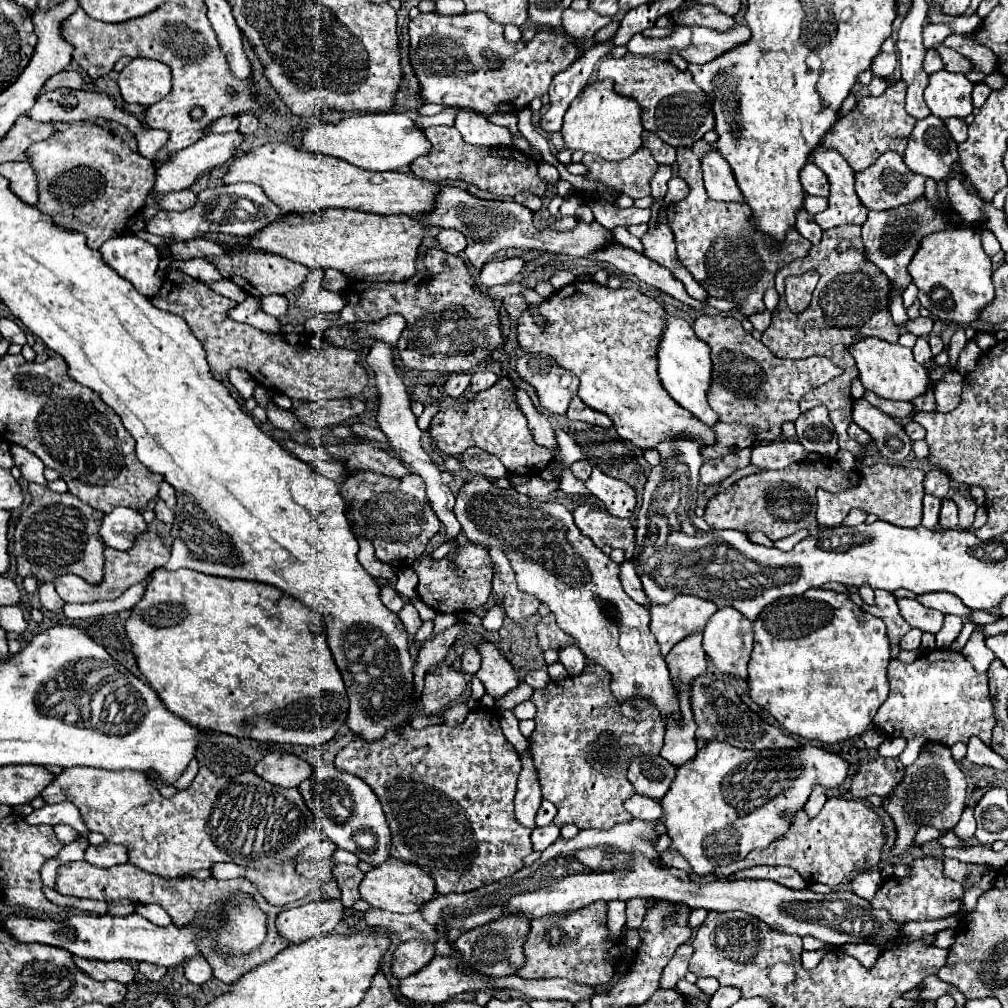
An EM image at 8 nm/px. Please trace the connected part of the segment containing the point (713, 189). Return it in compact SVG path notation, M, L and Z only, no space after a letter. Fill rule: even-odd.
M709 152L703 158L703 178L705 178L705 190L711 200L717 202L745 202L741 196L741 190L737 188L733 170L729 168L727 160L717 154Z

